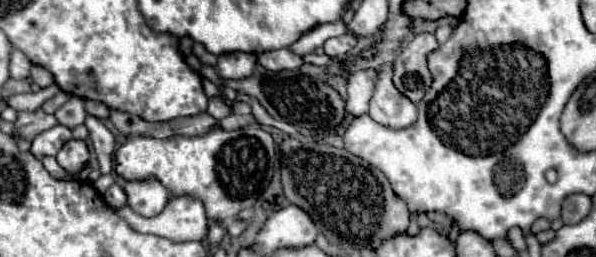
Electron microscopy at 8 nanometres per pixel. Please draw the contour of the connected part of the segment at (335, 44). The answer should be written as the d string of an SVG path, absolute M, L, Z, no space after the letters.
M343 34L343 36L337 36L337 38L325 40L323 50L329 56L345 56L345 54L349 54L353 50L355 44L357 44L357 38L351 38L349 34Z

